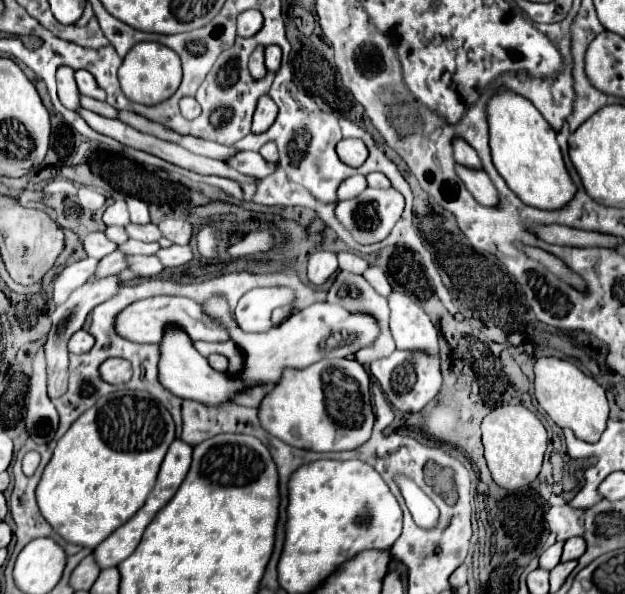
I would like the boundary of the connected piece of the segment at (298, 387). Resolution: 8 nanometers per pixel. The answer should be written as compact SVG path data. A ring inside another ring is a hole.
M322 359L304 369L284 369L280 381L258 407L262 427L280 441L308 451L352 451L364 445L374 429L370 375L354 359Z

